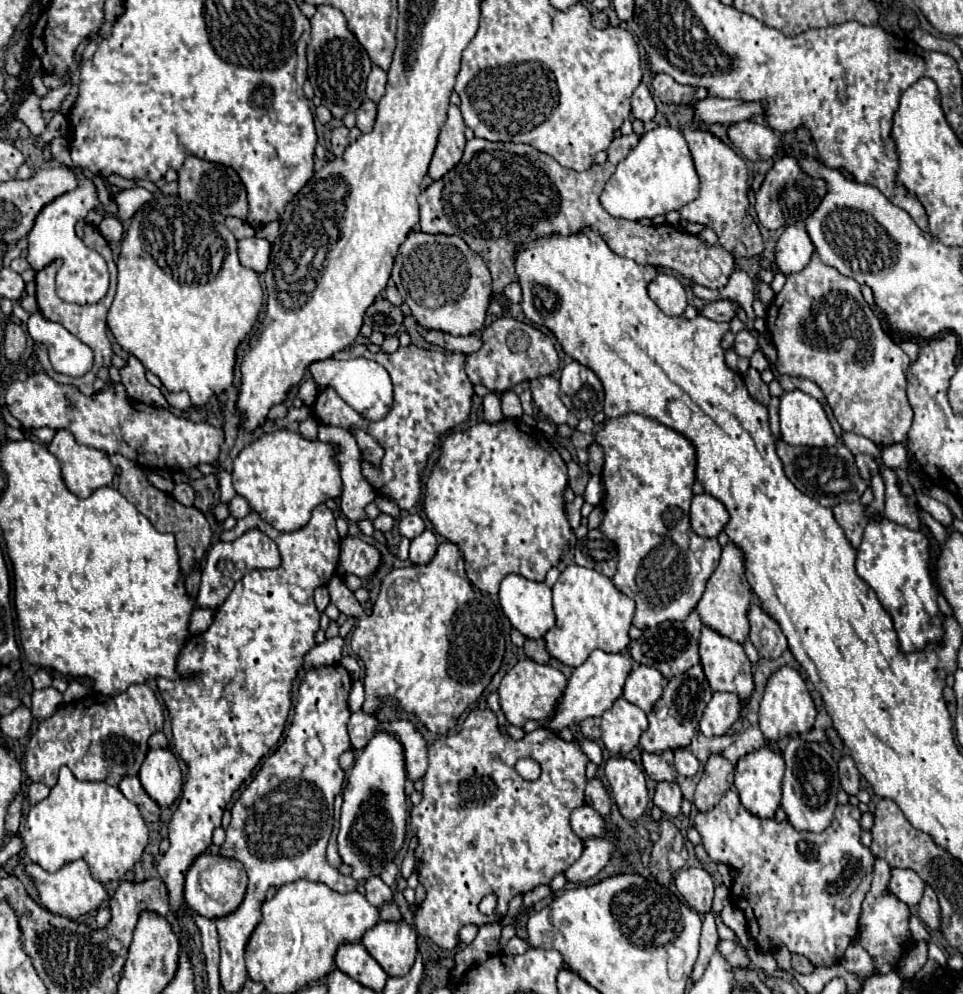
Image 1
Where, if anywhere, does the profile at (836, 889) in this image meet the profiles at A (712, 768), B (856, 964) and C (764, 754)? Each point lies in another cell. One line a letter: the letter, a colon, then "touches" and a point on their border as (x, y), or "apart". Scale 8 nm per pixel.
A: touches (717, 801)
B: touches (845, 950)
C: touches (746, 808)

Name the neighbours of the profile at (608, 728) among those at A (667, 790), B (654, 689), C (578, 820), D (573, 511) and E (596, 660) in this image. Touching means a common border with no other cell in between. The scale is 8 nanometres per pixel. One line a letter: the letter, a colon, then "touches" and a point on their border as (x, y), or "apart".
A: apart
B: touches (634, 704)
C: apart
D: apart
E: touches (611, 705)

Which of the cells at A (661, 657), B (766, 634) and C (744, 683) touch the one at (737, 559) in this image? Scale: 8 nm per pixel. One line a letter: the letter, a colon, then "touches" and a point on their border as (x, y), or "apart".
A: touches (699, 617)
B: touches (748, 620)
C: touches (722, 634)

